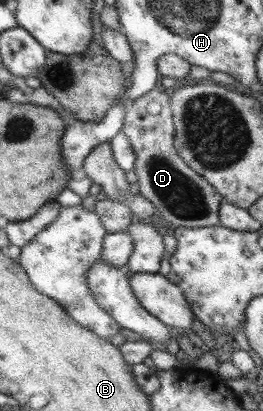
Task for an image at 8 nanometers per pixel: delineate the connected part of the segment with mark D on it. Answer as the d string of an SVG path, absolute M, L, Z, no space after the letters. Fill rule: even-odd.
M155 89L126 102L122 131L136 155L134 172L139 193L147 198L171 228L210 227L220 224L221 196L197 171L193 171L179 156L174 146L174 123L170 107L170 92Z

